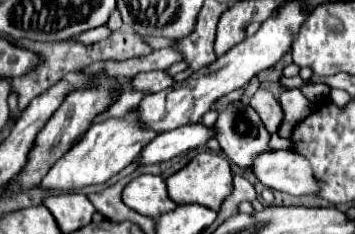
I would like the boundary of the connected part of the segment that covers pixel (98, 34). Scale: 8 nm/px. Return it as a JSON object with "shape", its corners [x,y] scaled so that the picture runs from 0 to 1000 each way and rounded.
{"shape":[[[285,111],[285,120],[251,128],[251,137],[228,145],[228,154],[217,154],[217,171],[223,171],[223,179],[234,179],[234,188],[262,188],[262,179],[273,179],[273,171],[290,171],[290,162],[301,162],[307,145],[313,145],[307,111]]]}

